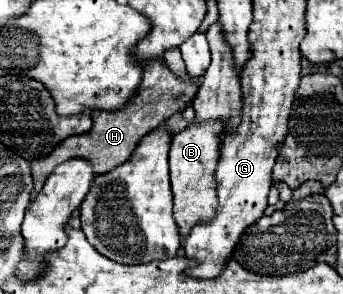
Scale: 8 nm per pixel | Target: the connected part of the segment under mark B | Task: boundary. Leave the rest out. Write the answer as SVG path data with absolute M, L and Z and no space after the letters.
M197 123L189 125L185 131L173 135L169 165L171 165L171 189L173 189L173 217L179 227L181 239L217 211L217 183L213 183L213 167L219 159L219 141L221 141L221 123Z

